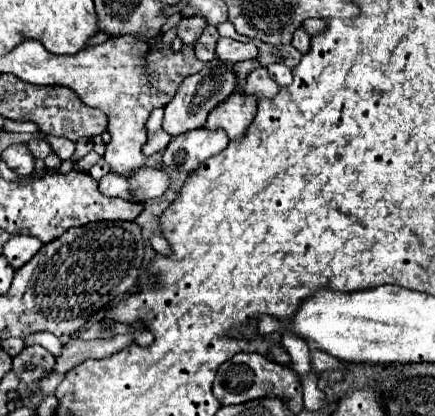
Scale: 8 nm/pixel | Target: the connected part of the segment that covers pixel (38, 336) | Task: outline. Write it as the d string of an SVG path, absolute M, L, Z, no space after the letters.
M47 331L37 332L25 337L27 345L40 344L53 356L57 357L63 347L58 337Z

